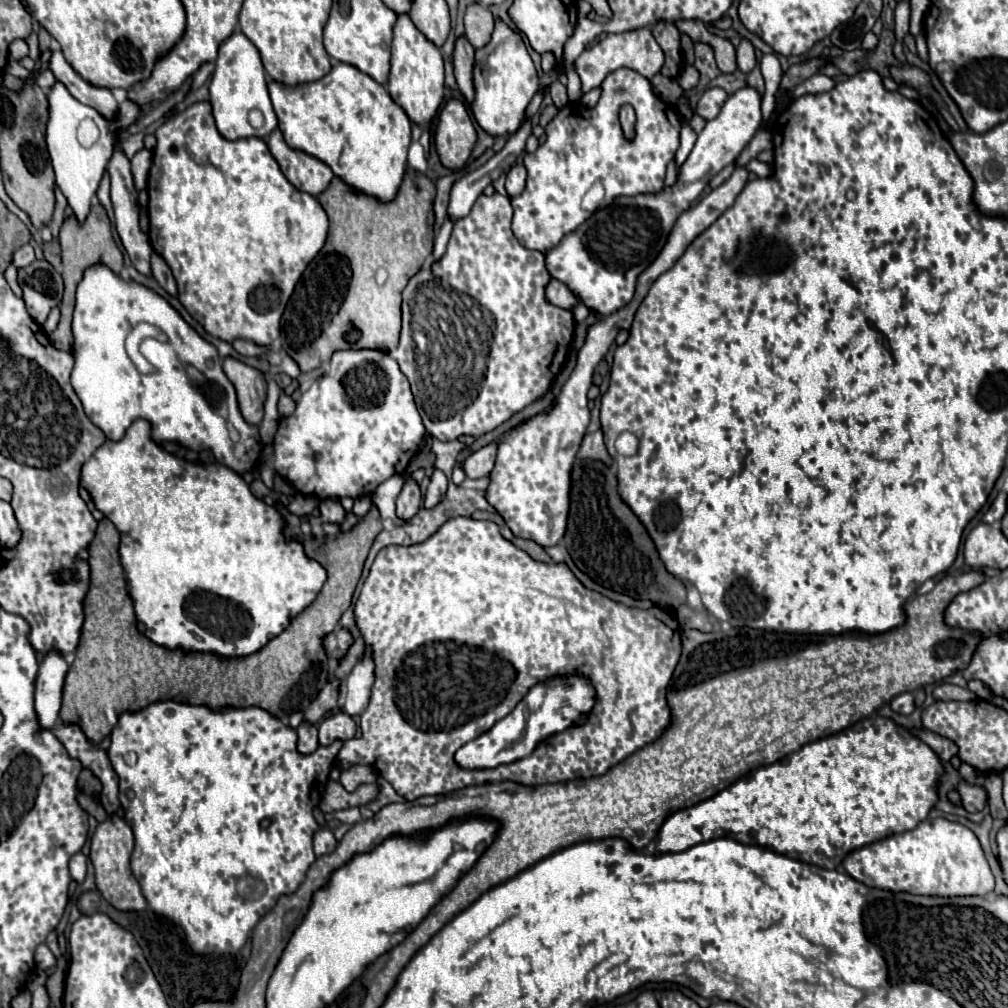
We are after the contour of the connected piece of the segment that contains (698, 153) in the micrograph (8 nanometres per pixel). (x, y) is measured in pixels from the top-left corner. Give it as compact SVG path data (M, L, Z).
M750 87L732 93L726 99L726 103L722 105L722 111L718 113L718 117L714 117L712 121L706 121L706 127L698 133L694 149L690 151L688 159L680 165L674 185L664 187L658 193L642 193L642 195L634 195L634 197L616 197L610 205L594 211L576 231L564 235L562 241L554 249L544 253L546 269L548 269L550 277L564 283L588 309L592 309L600 315L612 315L618 309L622 309L624 305L628 305L634 297L638 275L644 269L648 269L648 265L658 257L658 253L666 245L666 239L668 239L676 219L680 217L680 213L690 209L690 205L698 199L698 195L708 187L710 179L716 173L720 173L728 163L732 163L742 153L742 149L748 145L748 141L754 137L754 133L758 131L760 119L762 119L760 99L762 99L760 93L756 89L750 89Z

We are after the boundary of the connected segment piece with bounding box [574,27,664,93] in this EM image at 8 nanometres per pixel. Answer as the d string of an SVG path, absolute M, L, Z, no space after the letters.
M642 27L642 29L634 29L634 31L624 31L624 33L610 33L606 35L602 41L598 41L596 45L588 47L574 63L576 73L582 79L582 91L590 91L594 87L600 87L600 83L604 81L604 77L620 67L628 67L638 71L640 75L652 79L656 73L660 73L664 65L664 53L660 49L660 45L656 43L650 27Z

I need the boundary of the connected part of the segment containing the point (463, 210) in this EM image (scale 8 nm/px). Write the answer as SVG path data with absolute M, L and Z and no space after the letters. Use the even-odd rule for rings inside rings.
M524 123L514 135L508 137L506 147L498 151L488 163L474 169L472 173L466 173L460 181L456 181L456 185L452 187L452 197L450 197L450 207L448 207L448 215L452 217L452 221L466 217L474 201L478 199L478 195L486 189L486 185L496 181L508 167L516 163L516 159L524 151L526 137L530 133L532 133L530 123Z

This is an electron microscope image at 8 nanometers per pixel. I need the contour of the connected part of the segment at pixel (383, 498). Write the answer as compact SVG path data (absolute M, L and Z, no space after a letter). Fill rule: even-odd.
M392 475L372 493L372 501L378 507L378 511L382 513L382 519L390 519L398 527L404 525L404 521L396 517L394 501L396 501L398 493L402 491L402 487L404 487L404 475Z

